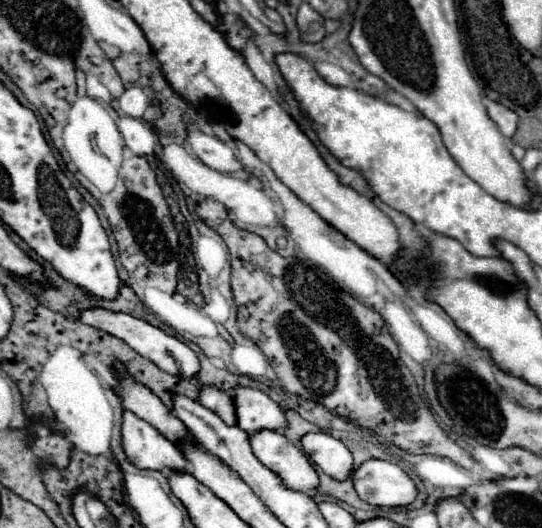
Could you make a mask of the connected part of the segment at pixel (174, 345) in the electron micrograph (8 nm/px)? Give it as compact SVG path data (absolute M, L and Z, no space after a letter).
M88 308L88 310L82 310L78 314L78 318L84 322L84 324L90 324L94 328L100 328L120 340L124 340L130 348L134 348L140 356L152 360L158 368L162 368L164 372L168 374L174 374L174 376L194 376L198 370L200 370L200 362L198 362L198 356L194 354L194 350L190 346L186 346L182 340L178 340L176 336L170 336L166 334L164 330L148 324L146 320L142 318L136 318L132 314L124 314L124 312L114 312L114 310L106 310L106 308Z

